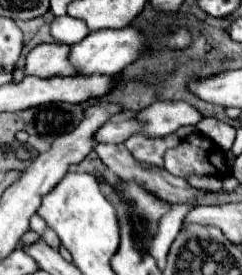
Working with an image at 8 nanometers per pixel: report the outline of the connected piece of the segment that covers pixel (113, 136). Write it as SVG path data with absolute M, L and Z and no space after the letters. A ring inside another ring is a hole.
M129 119L129 121L121 121L121 123L107 121L95 131L95 143L97 145L99 143L123 143L139 129L141 129L141 123L137 119Z

